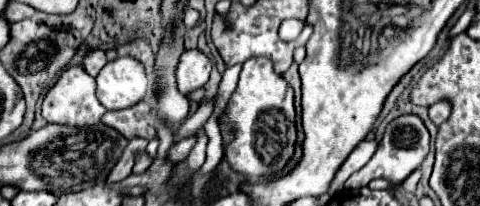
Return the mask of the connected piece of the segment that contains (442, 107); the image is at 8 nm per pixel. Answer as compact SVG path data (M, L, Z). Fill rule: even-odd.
M436 102L434 106L430 106L428 108L428 116L430 116L430 120L436 124L436 126L440 126L448 116L450 116L450 104L448 102Z

